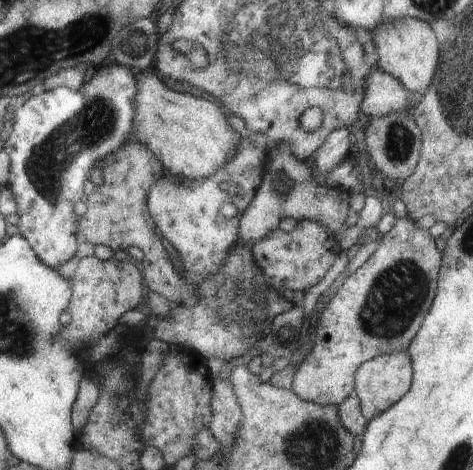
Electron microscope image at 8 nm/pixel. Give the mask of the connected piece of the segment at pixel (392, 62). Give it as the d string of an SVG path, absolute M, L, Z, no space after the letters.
M406 17L378 25L371 34L379 56L376 66L399 79L408 91L425 93L438 64L438 40L432 28L420 19Z

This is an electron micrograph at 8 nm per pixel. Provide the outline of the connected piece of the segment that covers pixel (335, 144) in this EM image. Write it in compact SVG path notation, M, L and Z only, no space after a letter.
M346 127L335 130L314 159L317 170L323 175L331 173L342 161L349 158L353 145L352 131Z

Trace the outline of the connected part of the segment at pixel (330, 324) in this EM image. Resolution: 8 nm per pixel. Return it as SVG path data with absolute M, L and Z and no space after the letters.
M408 215L400 218L398 217L395 220L394 226L392 226L386 234L380 235L380 240L374 254L372 254L350 278L347 278L346 282L331 296L331 302L328 302L324 311L320 314L311 314L311 320L315 320L316 324L316 340L314 340L314 346L312 346L309 354L301 362L300 366L298 366L290 390L294 391L301 399L316 403L317 405L339 406L354 392L355 372L363 362L386 353L407 352L412 339L416 336L418 329L421 327L424 317L430 310L432 300L434 300L434 294L436 294L436 280L438 280L438 268L440 268L440 258L442 258L442 256L440 256L440 252L438 252L438 248L436 248L436 242L434 242L434 238L430 236L430 231L428 231L428 229L417 227L416 221Z

